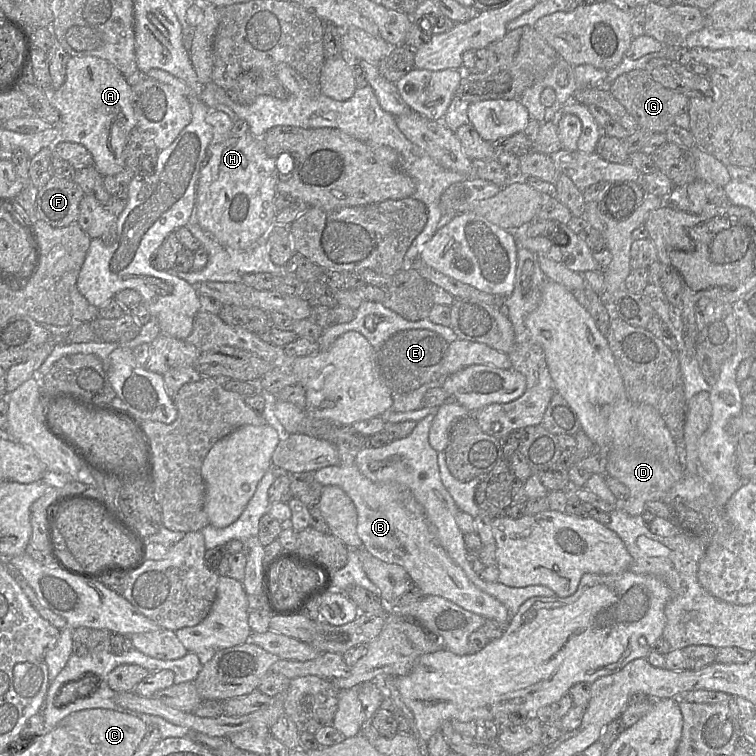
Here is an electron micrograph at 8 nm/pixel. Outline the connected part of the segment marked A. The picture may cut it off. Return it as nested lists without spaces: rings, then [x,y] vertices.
[[[71,56],[64,83],[50,92],[50,101],[60,115],[60,140],[84,146],[103,176],[116,175],[126,168],[124,149],[131,130],[137,126],[131,88],[121,72],[107,60]]]

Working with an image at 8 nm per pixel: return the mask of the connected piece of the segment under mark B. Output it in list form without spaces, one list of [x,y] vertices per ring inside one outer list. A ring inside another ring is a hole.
[[[346,446],[336,447],[339,463],[319,469],[313,476],[321,486],[338,486],[351,498],[357,509],[357,534],[363,548],[386,563],[402,566],[424,596],[441,596],[485,619],[510,623],[513,617],[505,605],[475,586],[435,540],[425,509],[410,488],[399,483],[375,483],[369,480],[359,471],[355,452]]]

